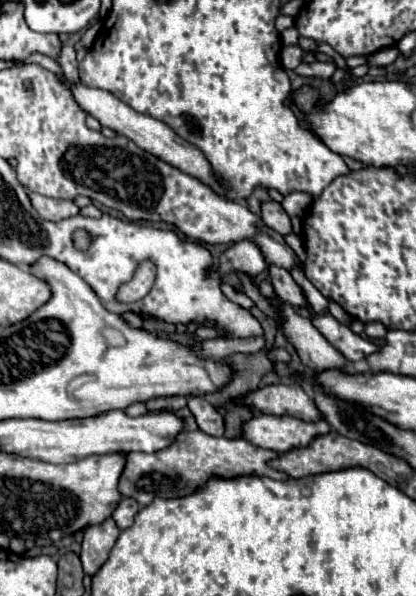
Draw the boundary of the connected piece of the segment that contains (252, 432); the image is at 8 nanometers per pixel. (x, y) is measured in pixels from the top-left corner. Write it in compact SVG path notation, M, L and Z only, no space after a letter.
M256 415L244 425L244 437L250 443L278 453L308 447L318 435L326 433L330 433L330 425L326 419L304 421L298 417Z

